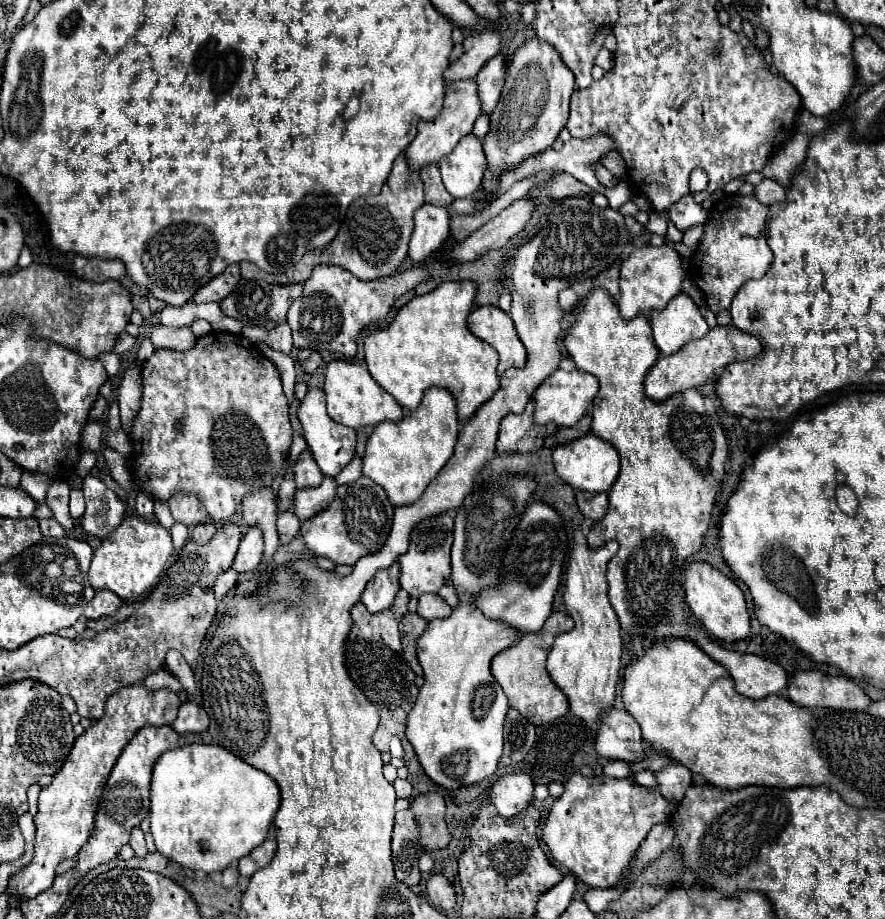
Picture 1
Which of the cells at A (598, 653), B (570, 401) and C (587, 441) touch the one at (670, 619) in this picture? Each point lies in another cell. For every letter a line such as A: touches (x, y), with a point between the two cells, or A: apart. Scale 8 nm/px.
A: touches (607, 587)
B: touches (597, 382)
C: touches (614, 449)

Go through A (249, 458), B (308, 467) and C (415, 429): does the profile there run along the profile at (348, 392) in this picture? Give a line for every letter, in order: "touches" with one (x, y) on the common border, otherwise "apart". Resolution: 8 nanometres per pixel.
A: apart
B: apart
C: touches (390, 420)

